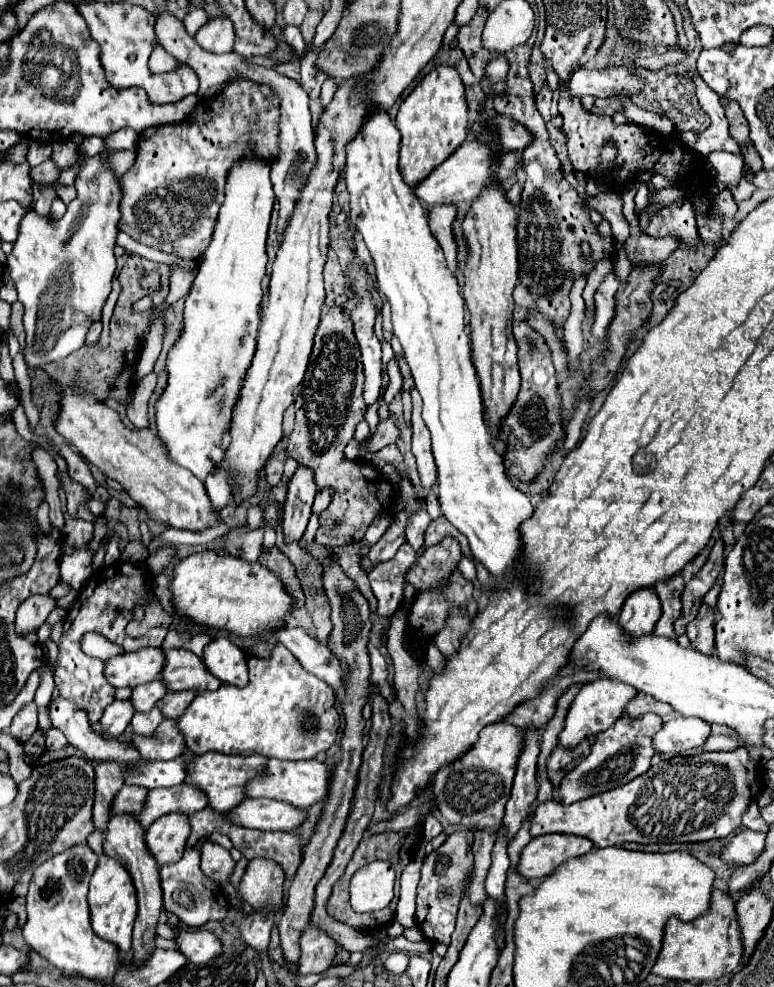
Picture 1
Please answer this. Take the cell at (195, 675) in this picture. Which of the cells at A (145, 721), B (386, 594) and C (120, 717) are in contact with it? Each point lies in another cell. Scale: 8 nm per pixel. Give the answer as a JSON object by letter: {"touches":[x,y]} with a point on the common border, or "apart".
{"A":"apart","B":"apart","C":"apart"}

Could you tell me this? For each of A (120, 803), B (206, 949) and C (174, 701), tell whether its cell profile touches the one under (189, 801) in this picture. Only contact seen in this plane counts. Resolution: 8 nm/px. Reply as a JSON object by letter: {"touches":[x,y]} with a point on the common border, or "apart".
{"A":{"touches":[144,803]},"B":"apart","C":"apart"}

